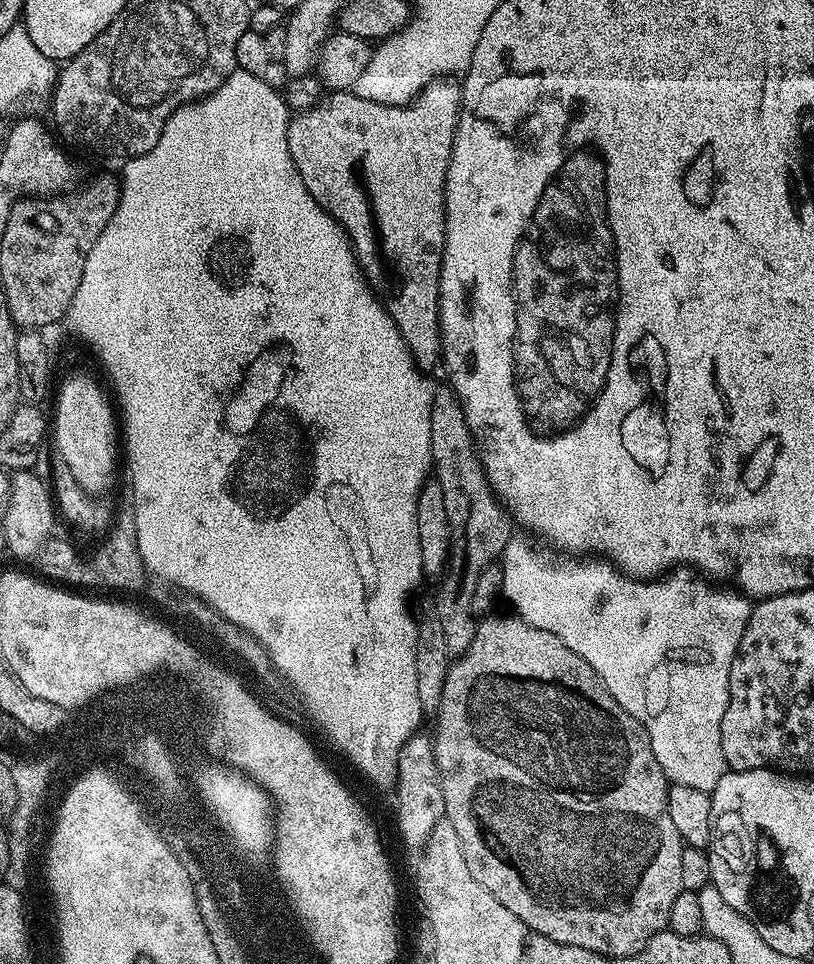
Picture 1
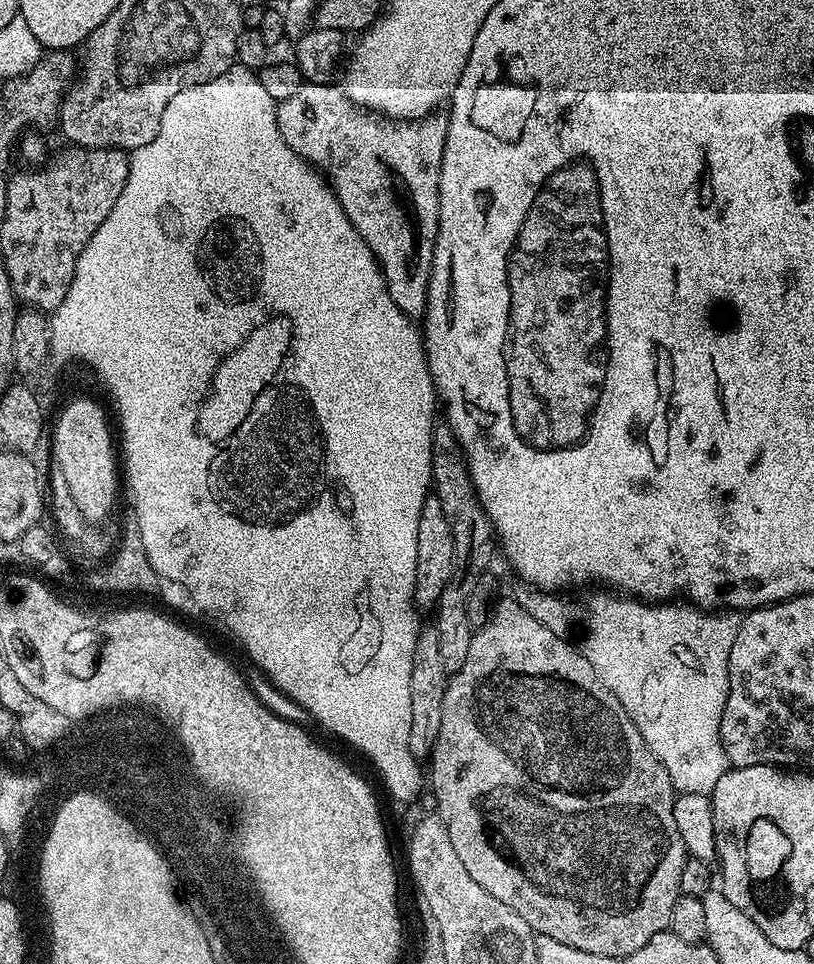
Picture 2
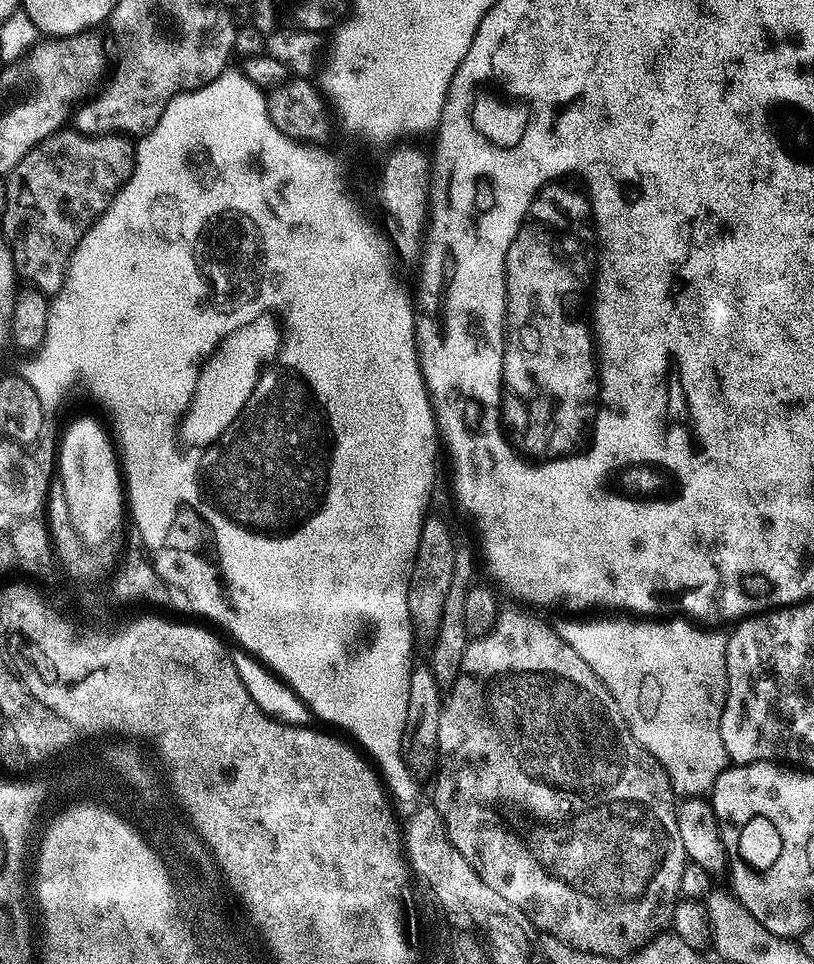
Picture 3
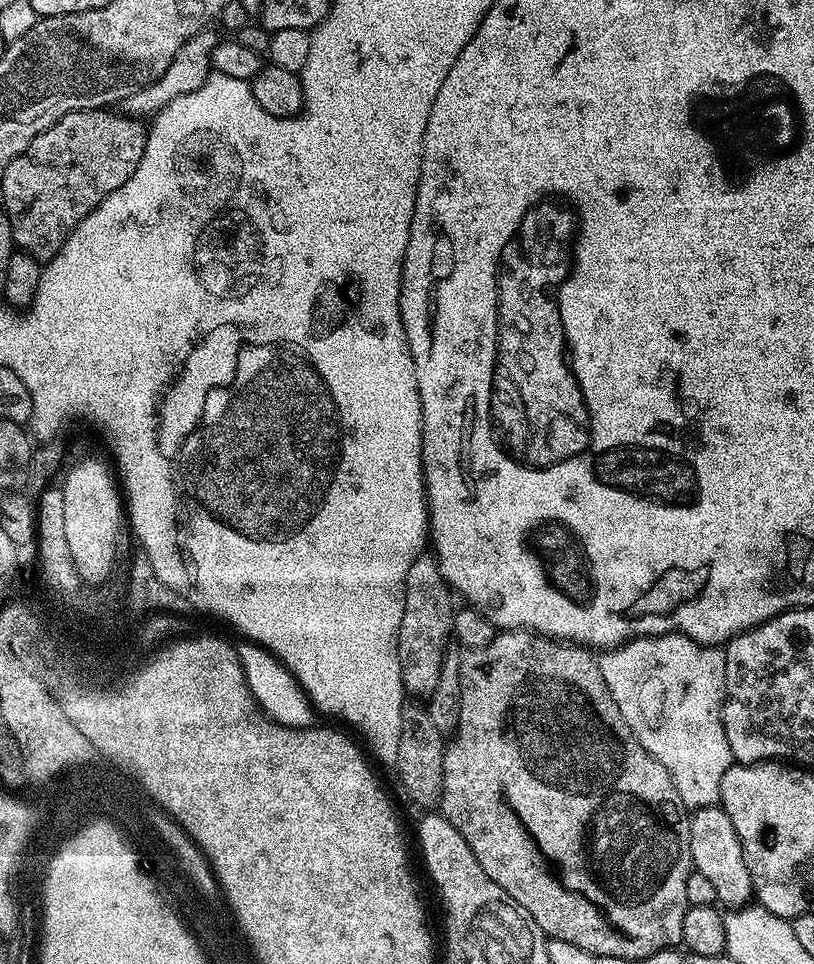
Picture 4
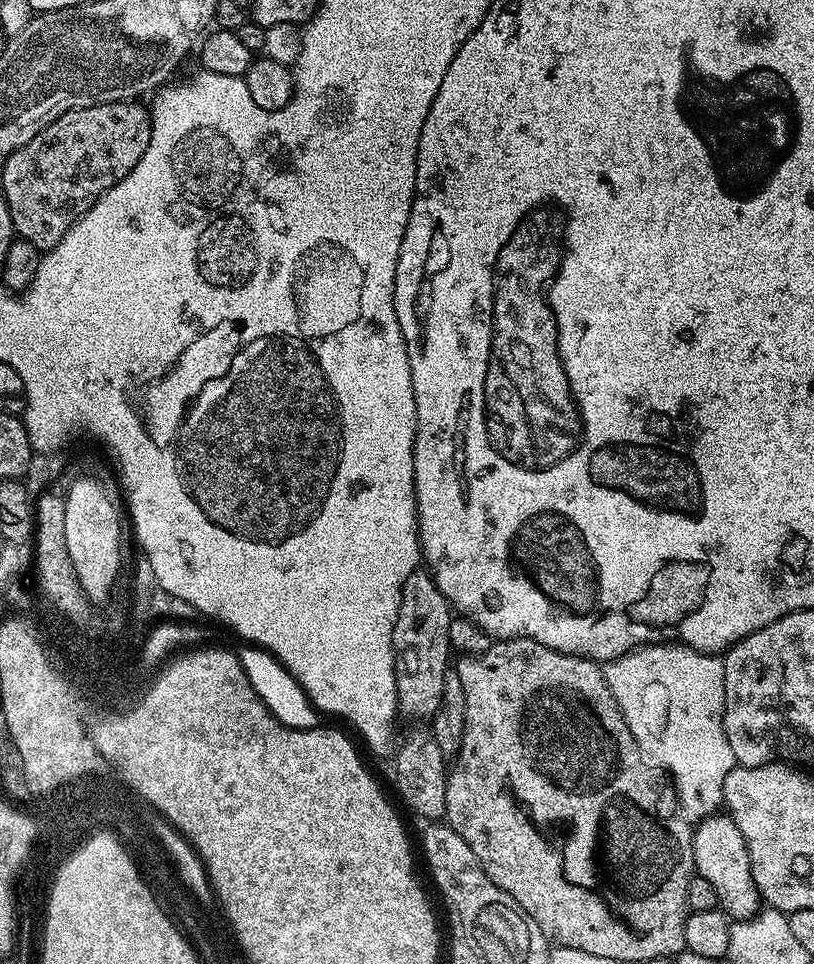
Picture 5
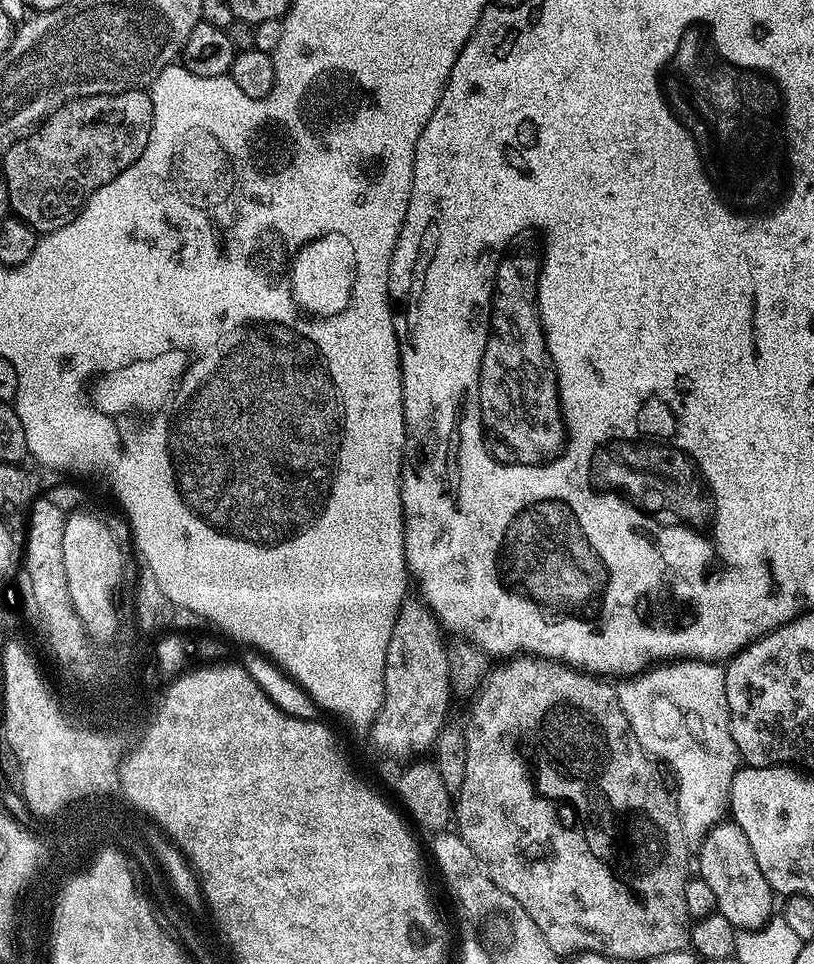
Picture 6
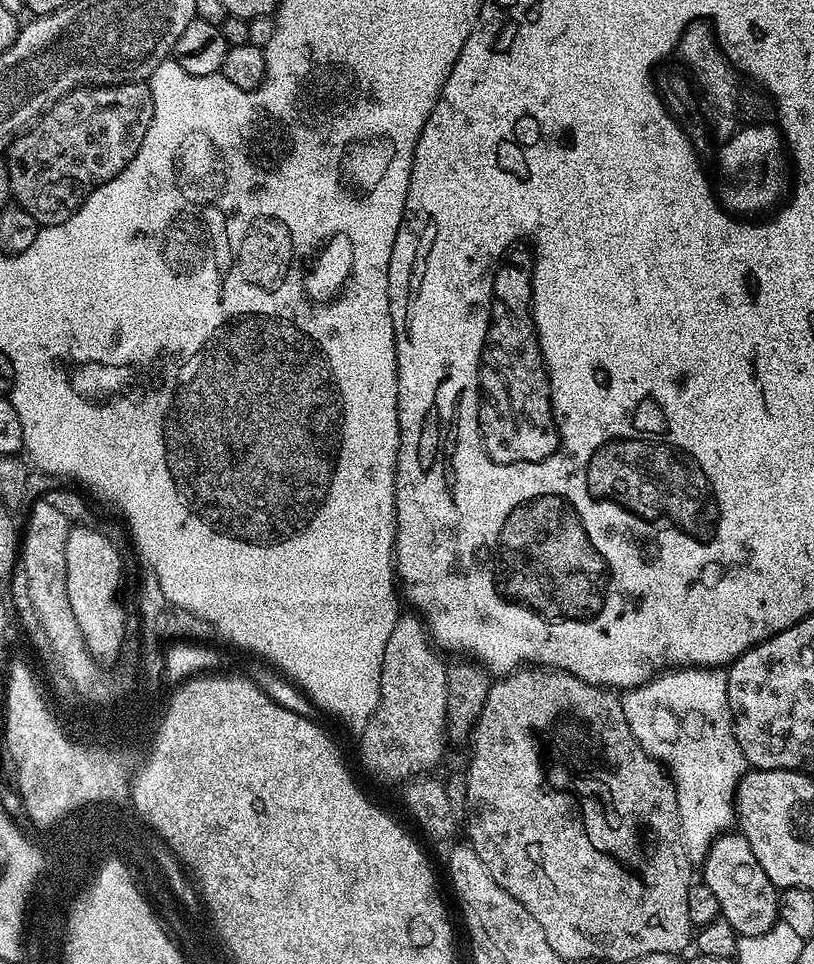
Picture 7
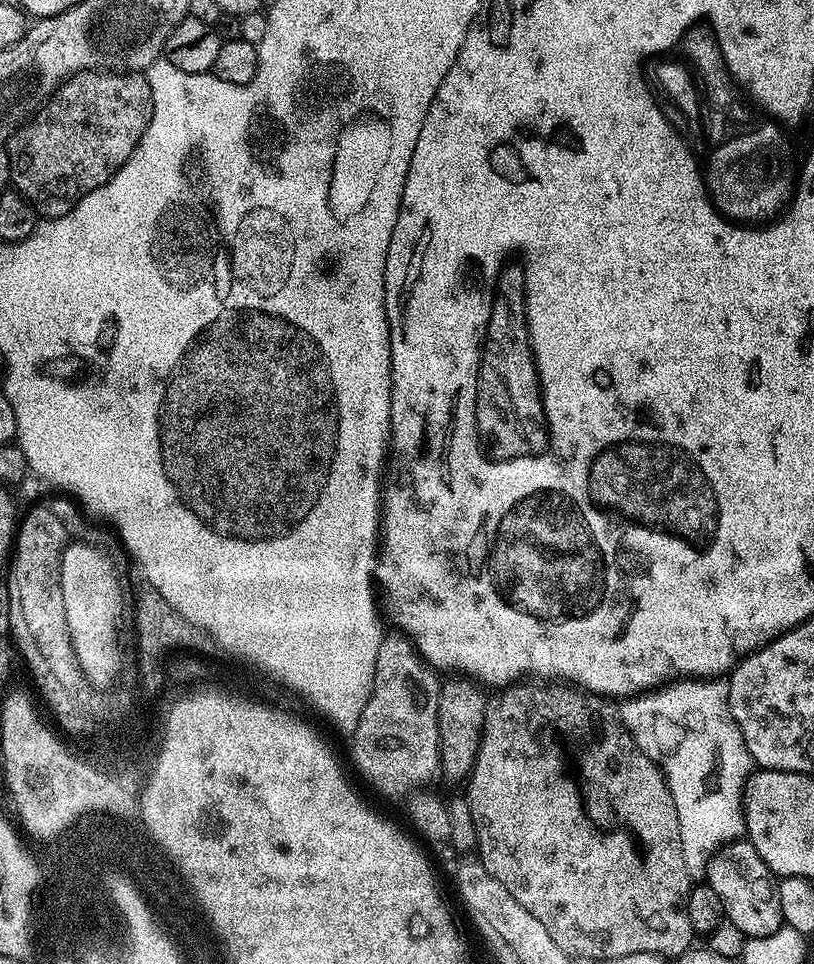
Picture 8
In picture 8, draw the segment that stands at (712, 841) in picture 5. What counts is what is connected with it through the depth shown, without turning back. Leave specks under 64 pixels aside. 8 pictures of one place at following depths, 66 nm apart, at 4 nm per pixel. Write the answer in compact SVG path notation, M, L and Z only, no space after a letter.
M747 838L732 841L716 851L716 855L709 861L706 869L706 882L722 898L724 915L738 930L742 930L745 937L765 936L774 934L784 924L784 915L780 899L776 893L777 885L763 880L760 876L747 876L736 864L761 863L758 850L754 850L752 841Z

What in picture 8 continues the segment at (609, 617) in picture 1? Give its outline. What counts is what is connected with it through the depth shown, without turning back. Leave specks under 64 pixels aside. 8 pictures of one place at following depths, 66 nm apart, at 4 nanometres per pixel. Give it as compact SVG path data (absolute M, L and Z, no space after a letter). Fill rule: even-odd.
M653 690L647 694L641 695L639 699L628 698L619 705L621 722L625 725L629 732L635 735L635 739L641 751L647 754L650 759L656 761L660 770L663 772L668 783L670 794L673 795L674 804L677 806L678 822L680 823L680 838L682 854L685 856L685 864L689 873L703 873L707 869L709 861L716 855L716 851L723 848L725 844L731 844L734 840L739 840L745 835L746 825L744 823L744 801L746 799L746 785L749 776L754 771L754 761L752 755L748 753L748 747L742 736L742 730L736 725L736 720L732 713L728 711L728 693L720 690L720 692L696 692L689 700L680 700L680 696L676 692L664 692L668 690ZM652 712L672 712L669 716L660 716L657 720L648 720L652 716Z

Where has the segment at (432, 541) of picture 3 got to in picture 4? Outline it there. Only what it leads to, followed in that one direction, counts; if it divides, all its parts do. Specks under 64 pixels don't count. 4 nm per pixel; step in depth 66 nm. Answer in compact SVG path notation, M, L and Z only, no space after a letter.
M421 554L412 563L404 583L404 609L402 626L398 630L398 656L402 666L404 687L409 693L431 694L438 686L438 674L442 670L444 653L449 651L454 615L453 593L442 578L440 563L435 555Z

